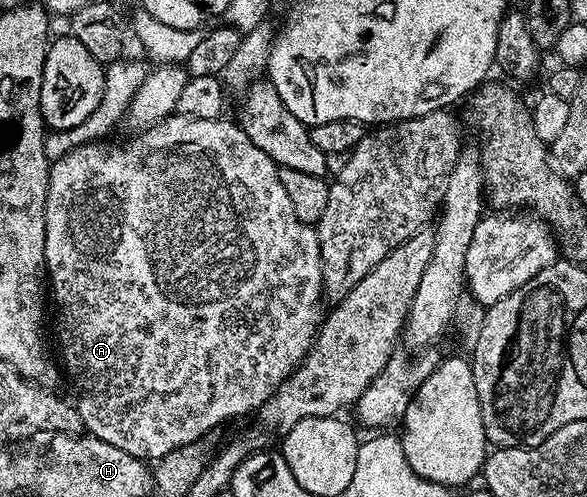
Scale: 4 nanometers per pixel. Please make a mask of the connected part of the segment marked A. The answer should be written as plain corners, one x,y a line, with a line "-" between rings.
176,113
132,134
135,136
120,147
106,147
103,141
86,143
50,164
45,205
45,261
49,295
55,298
59,310
55,315
55,331
59,334
57,355
66,378
67,375
71,378
79,394
74,404
86,434
109,441
109,445
117,445
117,449
125,449
125,453
144,461
161,460
181,445
200,442
206,431
226,419
258,412
311,352
317,328
325,318
319,232
293,213
274,161
249,141
238,122
230,123
229,119
194,119

